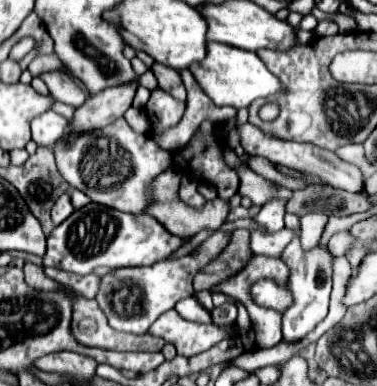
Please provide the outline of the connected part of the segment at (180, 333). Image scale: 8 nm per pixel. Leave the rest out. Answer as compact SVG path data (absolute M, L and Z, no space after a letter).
M175 309L165 311L147 331L149 335L161 337L167 343L175 345L177 353L183 357L199 355L207 349L211 349L221 339L235 337L235 327L217 327L215 323L193 323L183 319Z

